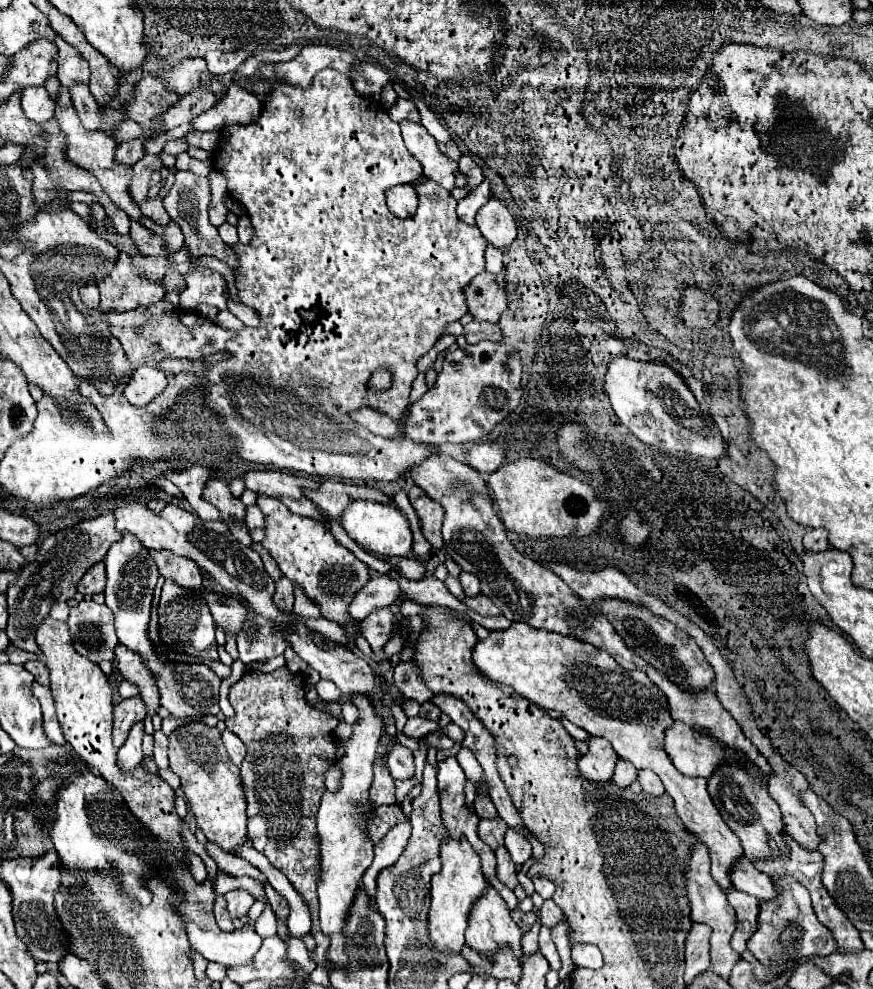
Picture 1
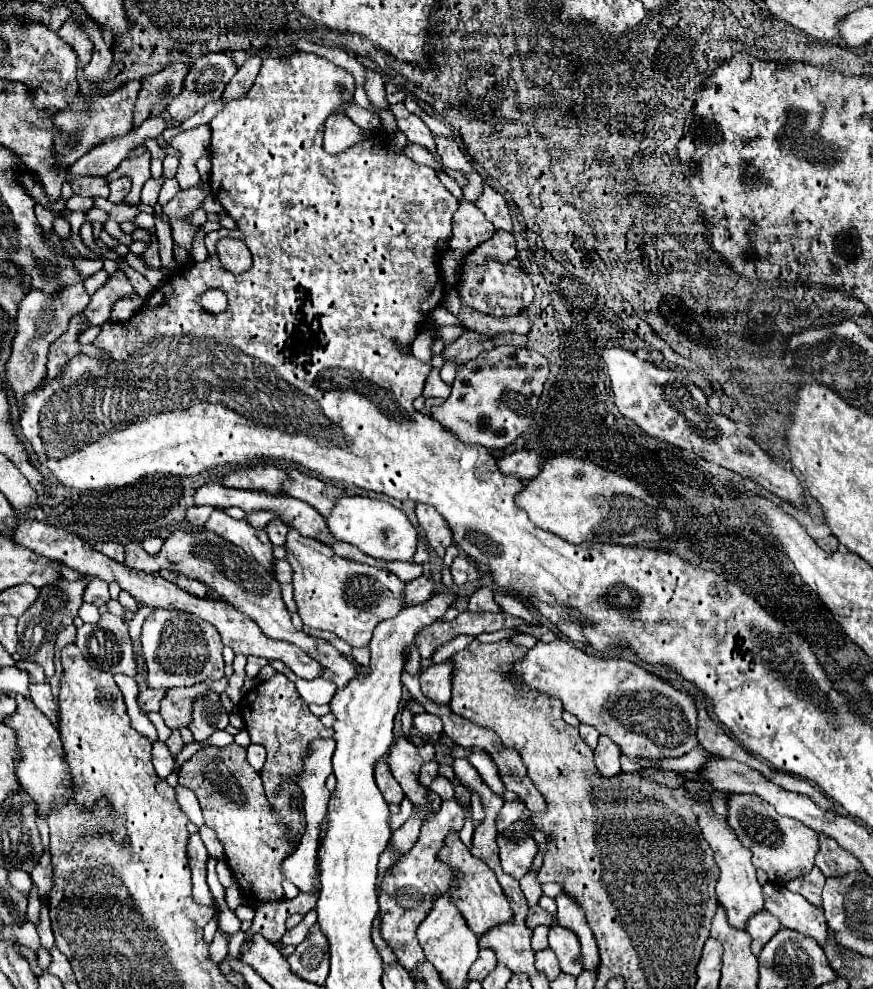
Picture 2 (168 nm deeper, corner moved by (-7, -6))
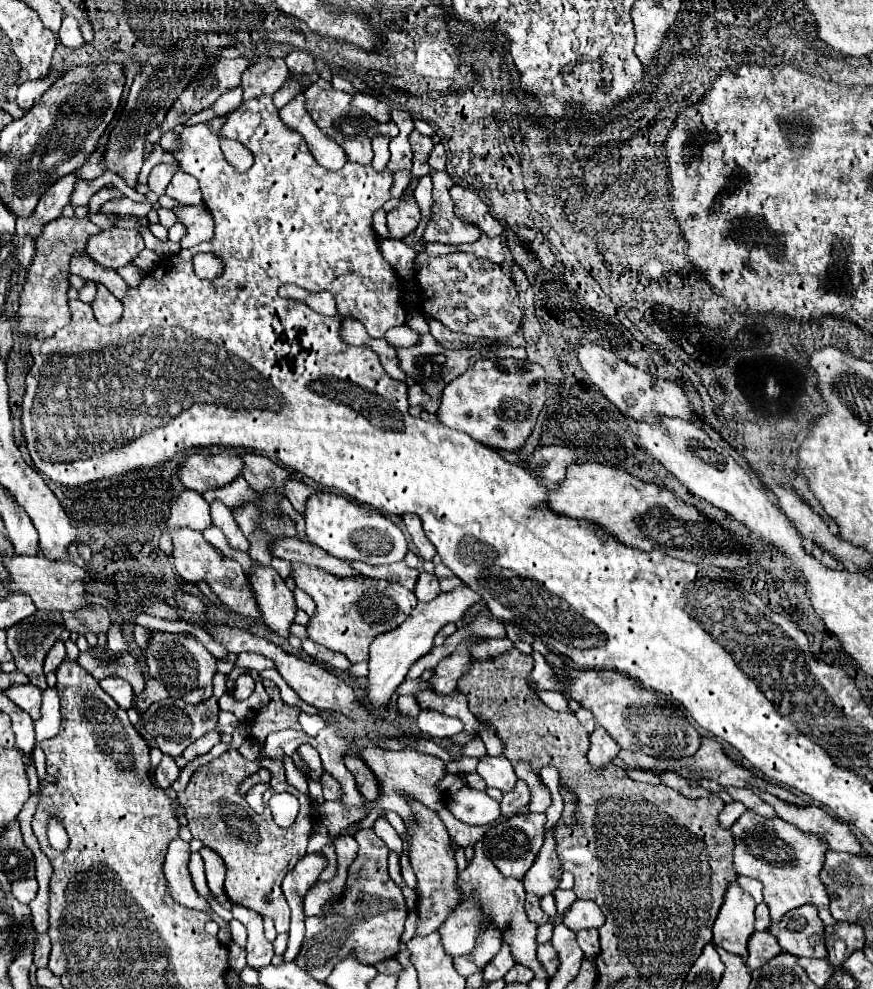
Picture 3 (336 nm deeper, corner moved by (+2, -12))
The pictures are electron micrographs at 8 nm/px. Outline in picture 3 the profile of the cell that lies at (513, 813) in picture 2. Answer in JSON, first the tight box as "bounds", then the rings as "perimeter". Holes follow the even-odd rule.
{"bounds":[501,779,531,815],"perimeter":[[[517,779],[513,791],[503,793],[503,799],[501,799],[501,811],[503,811],[503,815],[511,815],[511,813],[515,813],[517,809],[525,807],[529,801],[531,801],[531,793],[529,793],[527,783],[521,781],[521,779]]]}

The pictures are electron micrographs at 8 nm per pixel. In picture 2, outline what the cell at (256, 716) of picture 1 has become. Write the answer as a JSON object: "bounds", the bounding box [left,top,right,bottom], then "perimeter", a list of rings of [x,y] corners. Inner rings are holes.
{"bounds":[238,673,334,841],"perimeter":[[[276,673],[272,679],[262,683],[260,691],[256,685],[256,689],[252,689],[244,697],[238,711],[240,711],[242,719],[246,721],[246,731],[250,735],[250,741],[260,743],[268,753],[266,763],[260,771],[264,791],[266,791],[270,805],[274,805],[274,809],[278,809],[278,817],[282,817],[282,821],[286,821],[286,825],[290,825],[290,841],[294,841],[294,837],[292,837],[294,829],[302,829],[302,833],[306,831],[304,813],[298,813],[298,807],[296,807],[298,797],[302,797],[302,789],[300,789],[300,785],[296,785],[296,777],[302,775],[306,751],[310,751],[312,741],[332,737],[334,729],[324,727],[320,717],[316,717],[308,709],[304,699],[298,695],[296,685],[292,681],[288,681],[282,673]]]}

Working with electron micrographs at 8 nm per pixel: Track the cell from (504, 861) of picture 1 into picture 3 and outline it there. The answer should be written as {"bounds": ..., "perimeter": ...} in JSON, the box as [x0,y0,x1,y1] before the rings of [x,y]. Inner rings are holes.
{"bounds":[483,813,545,879],"perimeter":[[[527,813],[527,815],[519,815],[519,817],[511,817],[499,825],[493,825],[485,837],[483,837],[483,851],[485,855],[493,861],[495,867],[499,867],[499,871],[505,877],[515,877],[515,879],[523,879],[525,873],[529,871],[529,867],[533,865],[533,861],[539,855],[539,849],[543,845],[543,835],[545,835],[545,813]]]}

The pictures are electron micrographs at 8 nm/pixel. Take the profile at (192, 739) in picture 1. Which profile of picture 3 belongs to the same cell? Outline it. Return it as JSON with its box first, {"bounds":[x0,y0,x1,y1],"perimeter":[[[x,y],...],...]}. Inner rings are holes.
{"bounds":[177,749,313,933],"perimeter":[[[231,749],[223,753],[223,757],[195,771],[187,789],[183,793],[177,793],[177,799],[187,811],[185,817],[189,821],[187,825],[193,833],[193,839],[199,839],[205,847],[219,853],[221,859],[225,861],[227,897],[237,905],[257,911],[261,917],[271,917],[275,921],[277,933],[287,933],[289,905],[281,891],[281,881],[295,867],[295,863],[307,853],[307,843],[309,843],[309,837],[313,835],[313,813],[311,813],[313,801],[309,795],[299,793],[295,787],[287,783],[283,761],[267,759],[261,763],[247,763],[237,749]],[[257,769],[271,771],[273,793],[289,791],[299,799],[301,811],[297,821],[291,827],[281,829],[279,825],[275,825],[269,811],[263,815],[257,815],[247,805],[247,801],[237,793],[237,785],[241,783],[241,779],[253,775]]]}

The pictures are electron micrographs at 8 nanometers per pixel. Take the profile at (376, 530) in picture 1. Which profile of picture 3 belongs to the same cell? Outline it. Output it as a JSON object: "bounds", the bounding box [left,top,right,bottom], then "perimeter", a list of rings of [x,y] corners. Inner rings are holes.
{"bounds":[305,493,407,565],"perimeter":[[[315,493],[305,503],[307,541],[321,547],[329,555],[343,561],[363,561],[369,565],[387,565],[403,561],[407,553],[407,539],[403,531],[381,513],[361,507],[343,495]]]}

